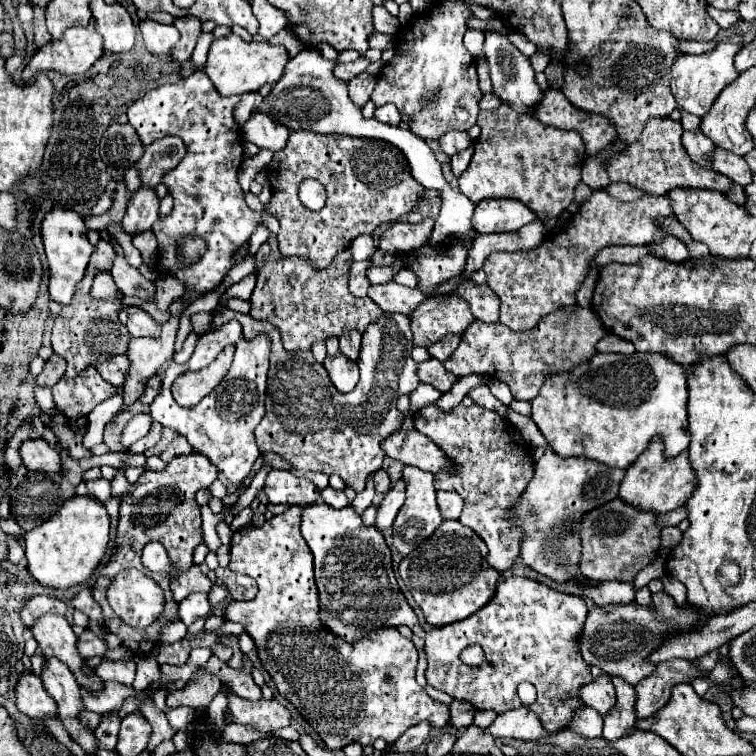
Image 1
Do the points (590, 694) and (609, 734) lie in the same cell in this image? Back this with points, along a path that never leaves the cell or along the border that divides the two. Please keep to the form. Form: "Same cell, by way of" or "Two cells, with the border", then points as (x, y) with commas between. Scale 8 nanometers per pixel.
Two cells, with the border (603, 716), (605, 715), (605, 713), (610, 713), (610, 710), (613, 708), (613, 705), (616, 705), (615, 688), (612, 684), (612, 679), (610, 676)

